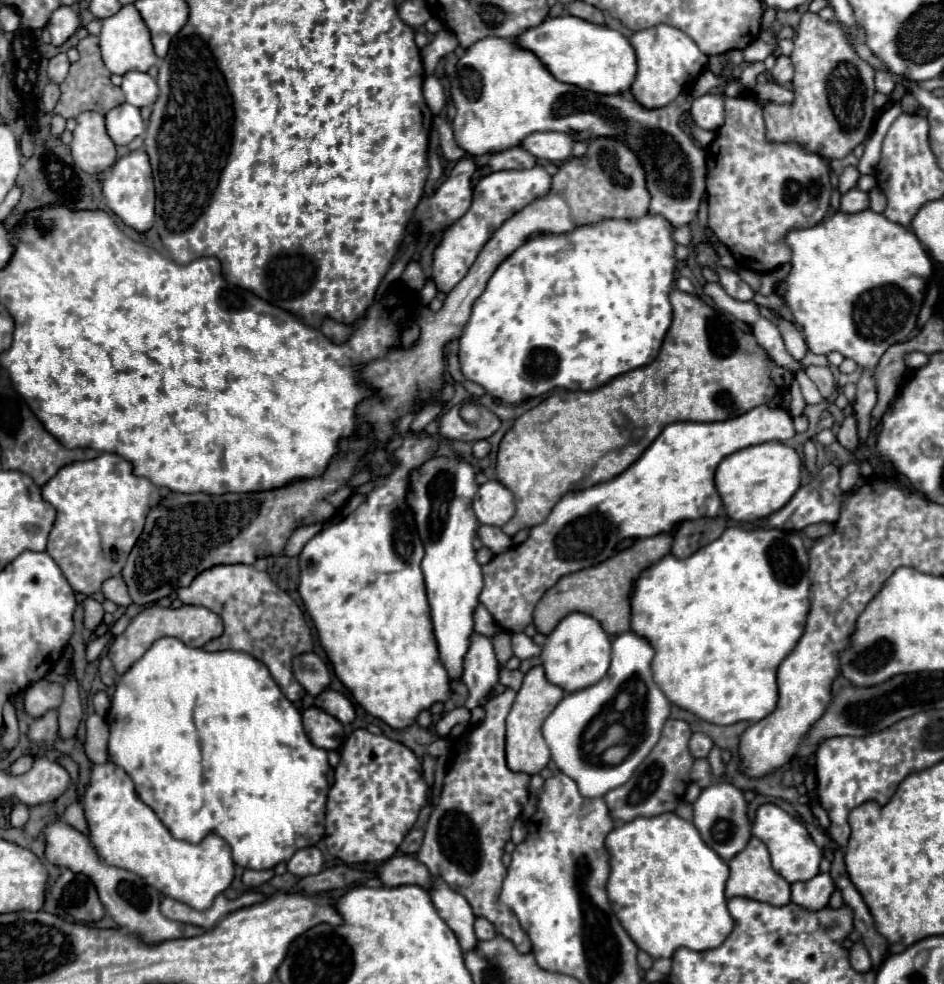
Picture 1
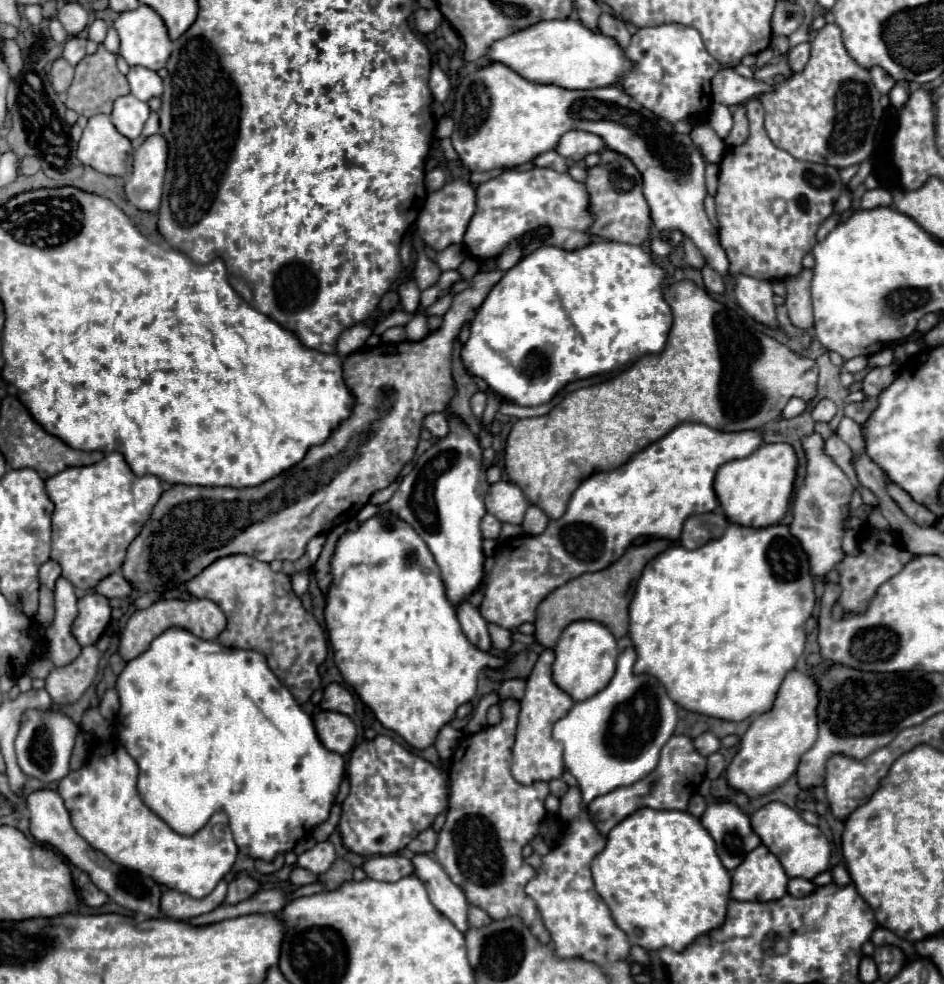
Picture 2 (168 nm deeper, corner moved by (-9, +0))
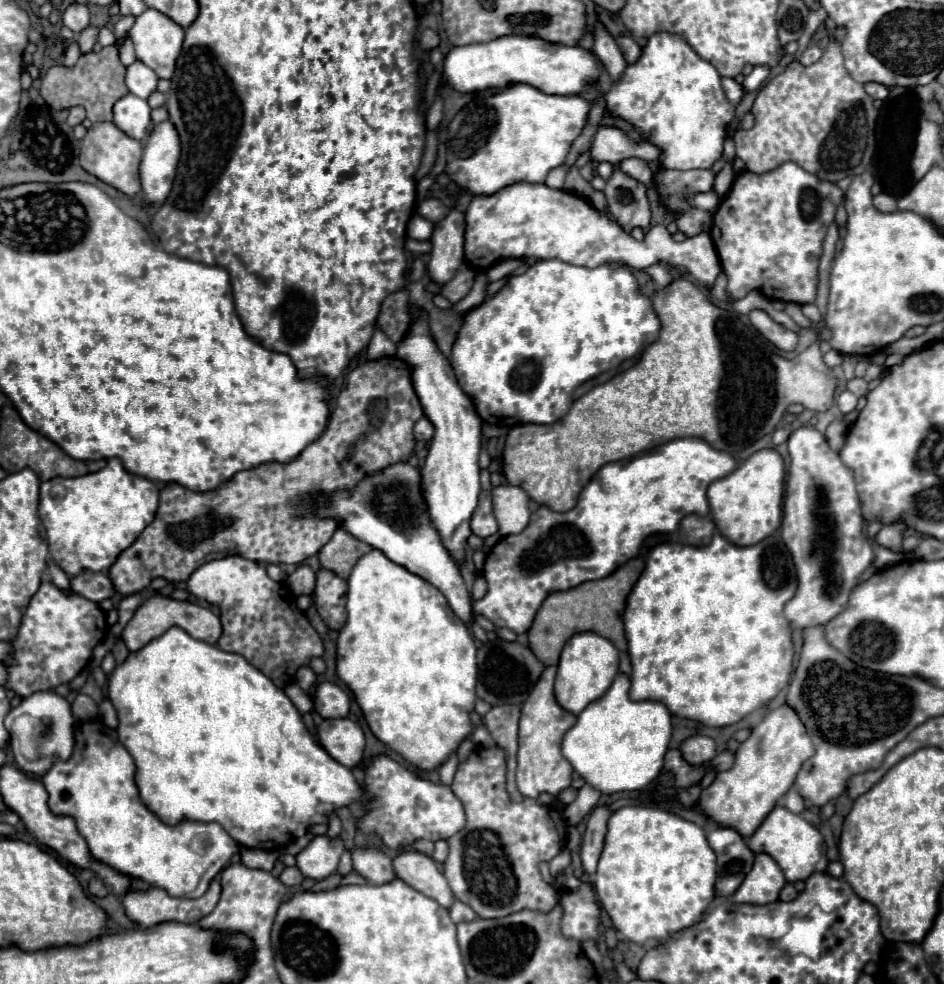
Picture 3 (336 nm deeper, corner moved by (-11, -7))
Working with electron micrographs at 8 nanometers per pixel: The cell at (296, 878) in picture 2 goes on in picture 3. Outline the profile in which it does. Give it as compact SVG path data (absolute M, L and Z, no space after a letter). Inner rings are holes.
M286 868L282 874L280 874L280 882L286 884L286 886L300 886L304 882L304 876L298 868Z

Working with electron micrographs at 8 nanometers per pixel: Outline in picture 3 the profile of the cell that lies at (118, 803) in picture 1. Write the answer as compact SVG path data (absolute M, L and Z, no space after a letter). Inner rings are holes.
M102 720L78 724L74 738L76 738L76 746L74 746L72 758L68 762L58 760L48 770L48 776L42 776L42 784L50 794L48 804L50 804L52 812L68 814L76 820L76 828L78 828L80 836L88 842L88 848L96 860L116 868L118 872L140 878L140 880L148 882L150 886L164 888L170 896L178 896L178 898L204 896L208 892L208 886L214 880L214 876L220 870L224 870L224 866L230 862L230 858L236 854L236 850L240 850L240 846L216 822L200 824L200 822L184 820L176 826L168 826L156 814L152 814L138 796L138 788L134 782L136 766L134 766L132 756L128 754L124 744L118 740L118 732L108 728ZM198 834L206 834L206 838L208 838L208 848L204 850L204 854L198 854L190 848L192 838Z

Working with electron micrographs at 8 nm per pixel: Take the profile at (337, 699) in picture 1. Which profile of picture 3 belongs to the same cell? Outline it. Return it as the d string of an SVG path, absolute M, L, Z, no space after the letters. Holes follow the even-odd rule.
M322 682L316 688L314 706L322 718L346 718L350 712L350 698L340 686L332 682Z

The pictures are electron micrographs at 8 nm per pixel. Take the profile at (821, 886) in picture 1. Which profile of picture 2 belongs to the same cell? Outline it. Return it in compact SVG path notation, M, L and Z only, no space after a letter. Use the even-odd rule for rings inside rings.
M790 879L788 881L788 893L794 897L804 897L804 895L812 893L814 889L816 889L816 885L810 881L802 881L802 879Z

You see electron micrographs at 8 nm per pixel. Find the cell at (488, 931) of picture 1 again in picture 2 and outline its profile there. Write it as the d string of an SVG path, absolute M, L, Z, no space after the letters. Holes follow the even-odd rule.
M470 907L468 909L468 923L472 925L472 927L482 927L482 925L488 925L490 923L490 917L488 917L488 913L486 911L482 911L482 909L478 909L478 907Z

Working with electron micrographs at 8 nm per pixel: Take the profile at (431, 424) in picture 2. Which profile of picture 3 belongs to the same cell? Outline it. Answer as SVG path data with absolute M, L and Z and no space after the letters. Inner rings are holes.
M420 418L418 422L416 422L416 426L414 426L414 436L416 436L416 440L430 440L432 436L434 436L434 426L432 426L432 422L428 420L428 418Z

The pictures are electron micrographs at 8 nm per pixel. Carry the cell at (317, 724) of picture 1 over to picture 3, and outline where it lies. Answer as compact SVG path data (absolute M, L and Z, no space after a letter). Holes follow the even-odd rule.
M348 717L325 719L318 726L318 740L324 750L346 768L354 768L362 760L364 732Z

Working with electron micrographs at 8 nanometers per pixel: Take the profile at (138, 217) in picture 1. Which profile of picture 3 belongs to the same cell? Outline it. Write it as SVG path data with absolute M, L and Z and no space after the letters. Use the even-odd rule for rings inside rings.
M172 122L156 124L142 154L140 180L148 204L162 204L172 188L176 164L180 160L180 140Z

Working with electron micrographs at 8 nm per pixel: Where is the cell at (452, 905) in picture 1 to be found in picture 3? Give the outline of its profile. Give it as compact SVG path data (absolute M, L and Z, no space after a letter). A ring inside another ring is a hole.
M406 850L394 858L394 868L396 868L396 876L400 880L410 884L418 892L426 894L428 898L436 900L442 908L450 910L450 906L454 902L452 890L448 888L448 882L444 878L442 870L430 856Z

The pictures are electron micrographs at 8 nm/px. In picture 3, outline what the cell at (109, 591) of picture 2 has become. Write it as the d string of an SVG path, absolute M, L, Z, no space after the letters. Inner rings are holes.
M80 572L76 580L70 582L72 590L92 602L102 602L106 598L114 596L114 584L108 578L108 574L90 574L90 572Z

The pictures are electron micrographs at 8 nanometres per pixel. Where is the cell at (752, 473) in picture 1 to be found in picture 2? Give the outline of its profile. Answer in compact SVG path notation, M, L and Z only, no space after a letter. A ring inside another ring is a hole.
M788 443L760 445L750 457L724 463L714 477L714 491L730 523L746 527L776 525L788 511L796 475L796 453Z

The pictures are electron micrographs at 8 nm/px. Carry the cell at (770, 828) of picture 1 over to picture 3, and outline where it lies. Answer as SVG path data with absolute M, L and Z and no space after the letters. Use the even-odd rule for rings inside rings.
M776 806L764 818L764 822L758 826L758 830L748 838L748 846L754 852L770 854L776 860L776 864L782 868L788 882L806 880L816 872L824 872L828 866L822 834L812 824L808 824L804 818L800 818L798 814L792 814L784 806Z

